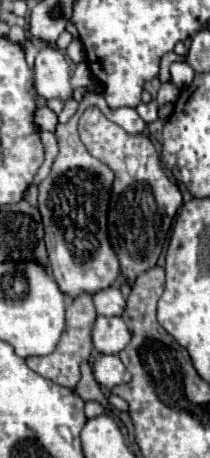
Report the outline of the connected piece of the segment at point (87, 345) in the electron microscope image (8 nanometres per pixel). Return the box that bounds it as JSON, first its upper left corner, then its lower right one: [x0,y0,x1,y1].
[26,293,96,389]

